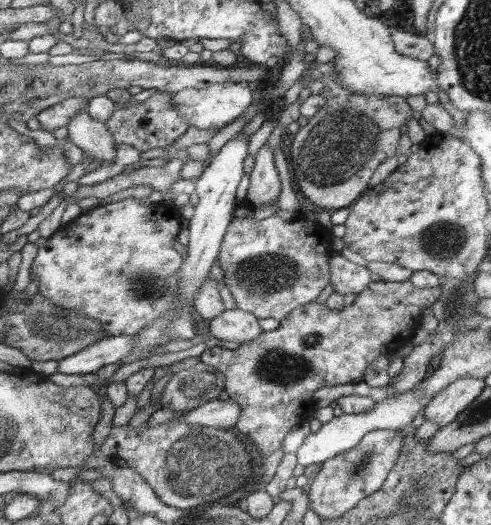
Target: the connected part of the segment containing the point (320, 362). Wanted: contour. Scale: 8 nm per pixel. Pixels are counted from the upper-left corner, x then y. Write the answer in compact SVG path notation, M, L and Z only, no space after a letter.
M381 279L379 281L371 281L360 293L358 293L353 305L347 306L343 310L331 309L327 305L321 305L315 301L304 304L293 311L291 315L281 320L278 328L271 331L263 331L258 338L241 343L235 350L224 349L223 347L217 347L217 345L211 348L207 347L201 353L200 359L201 362L205 363L207 366L211 366L224 374L222 389L229 394L229 400L232 400L241 407L239 420L237 420L237 424L235 424L233 429L241 432L241 435L249 437L249 443L253 444L254 451L258 453L259 458L261 456L269 457L271 452L281 449L283 438L287 436L287 432L289 432L293 426L297 426L297 424L301 424L301 422L307 422L313 414L313 412L295 412L295 398L297 398L297 396L299 396L299 402L301 402L301 404L309 404L309 402L311 402L311 396L313 396L313 391L318 388L363 381L365 369L373 360L379 358L379 356L395 353L410 342L409 338L411 338L411 334L413 334L415 328L417 328L417 318L419 318L421 310L423 310L423 308L429 308L435 303L436 300L440 298L440 294L441 287L417 288L416 285L409 281L387 282Z

